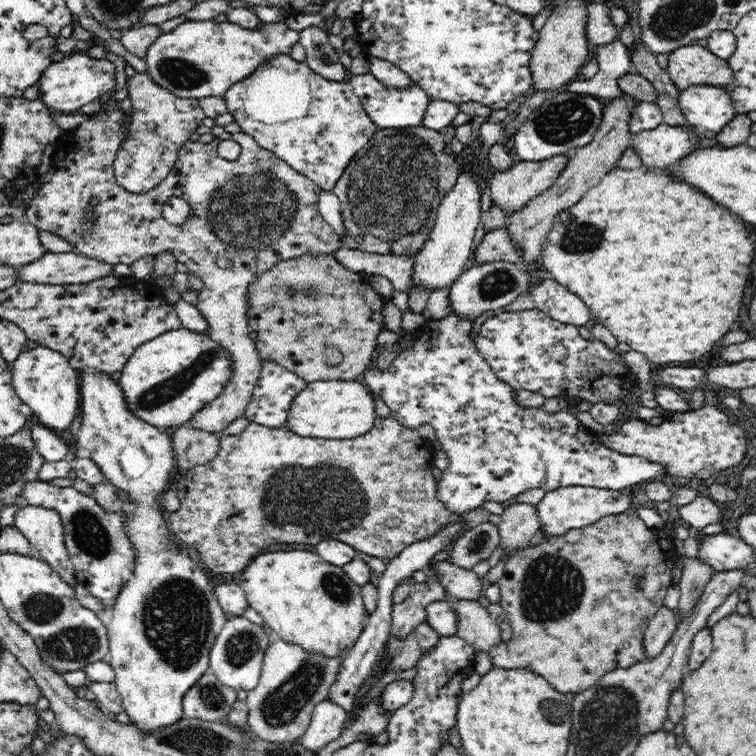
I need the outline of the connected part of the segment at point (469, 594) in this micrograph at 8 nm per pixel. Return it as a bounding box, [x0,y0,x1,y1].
[430,560,487,601]

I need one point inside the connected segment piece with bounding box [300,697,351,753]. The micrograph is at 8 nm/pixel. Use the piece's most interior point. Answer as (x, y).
(328, 720)

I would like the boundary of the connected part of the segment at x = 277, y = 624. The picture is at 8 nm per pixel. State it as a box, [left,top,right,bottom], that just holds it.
[239,550,368,657]

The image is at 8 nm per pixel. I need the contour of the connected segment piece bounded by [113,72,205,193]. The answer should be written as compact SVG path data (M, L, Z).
M136 72L127 80L128 105L132 116L128 120L127 140L121 145L113 162L116 183L128 191L143 193L159 185L176 158L176 152L189 141L191 134L205 117L198 99L179 97L152 81L146 73Z

